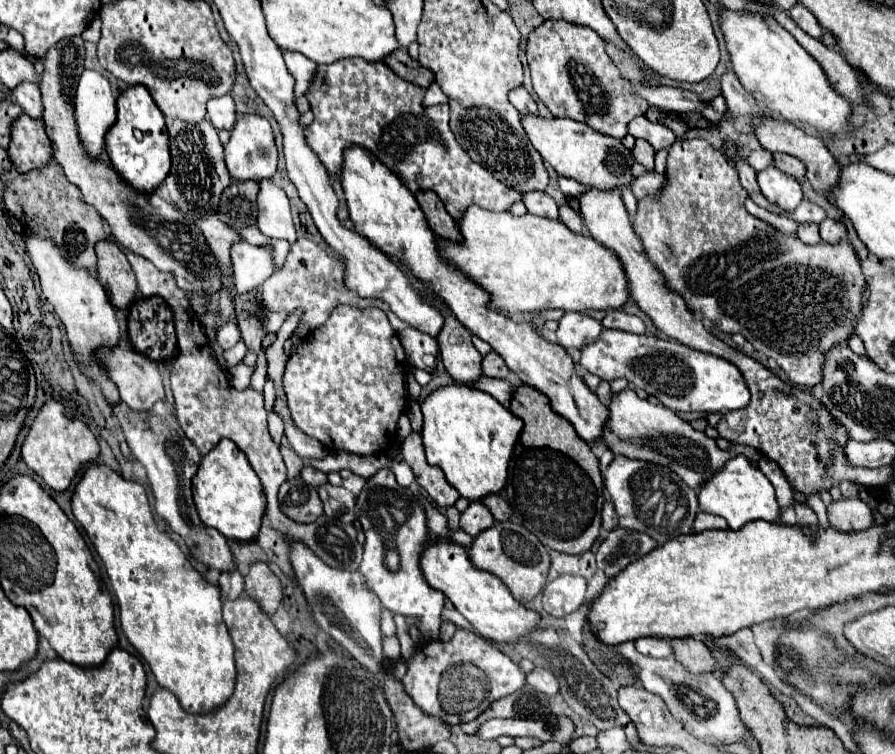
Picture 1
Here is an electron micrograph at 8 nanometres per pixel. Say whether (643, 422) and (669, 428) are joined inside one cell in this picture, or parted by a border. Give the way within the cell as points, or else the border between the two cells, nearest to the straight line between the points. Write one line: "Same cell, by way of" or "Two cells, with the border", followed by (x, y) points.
Same cell, by way of (656, 426)

